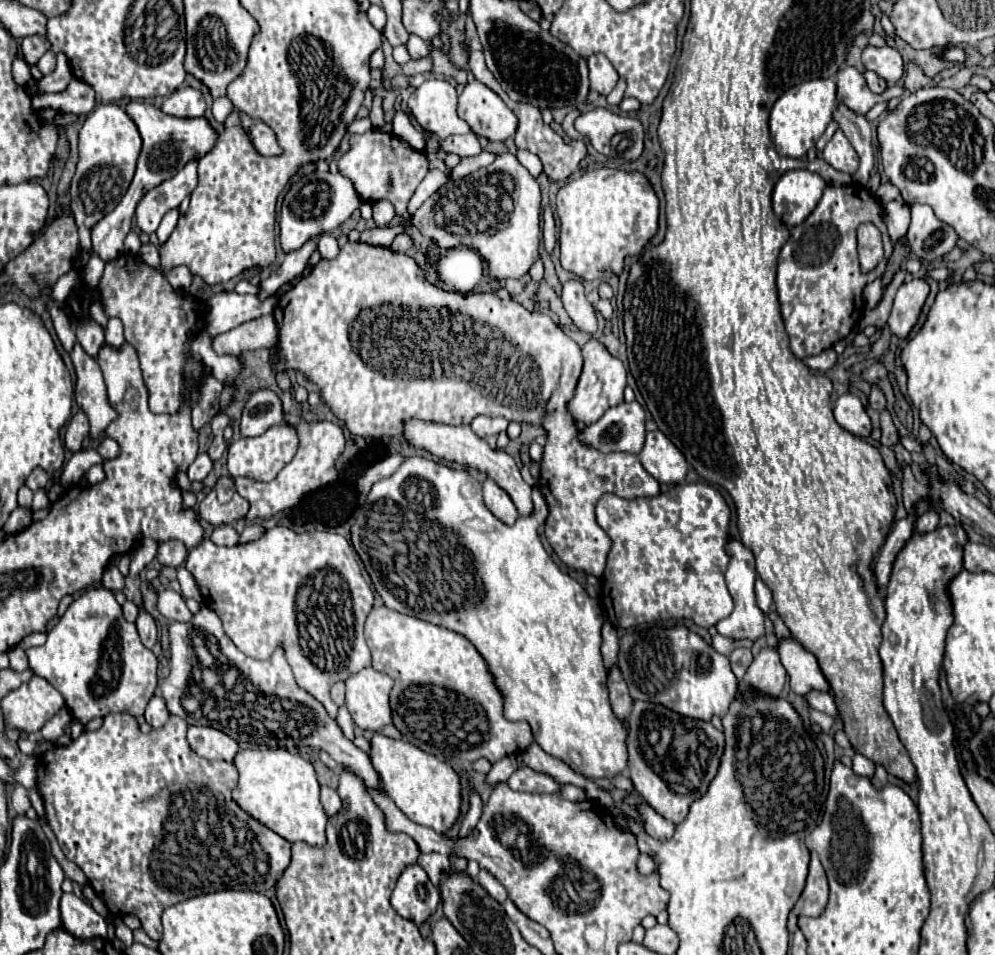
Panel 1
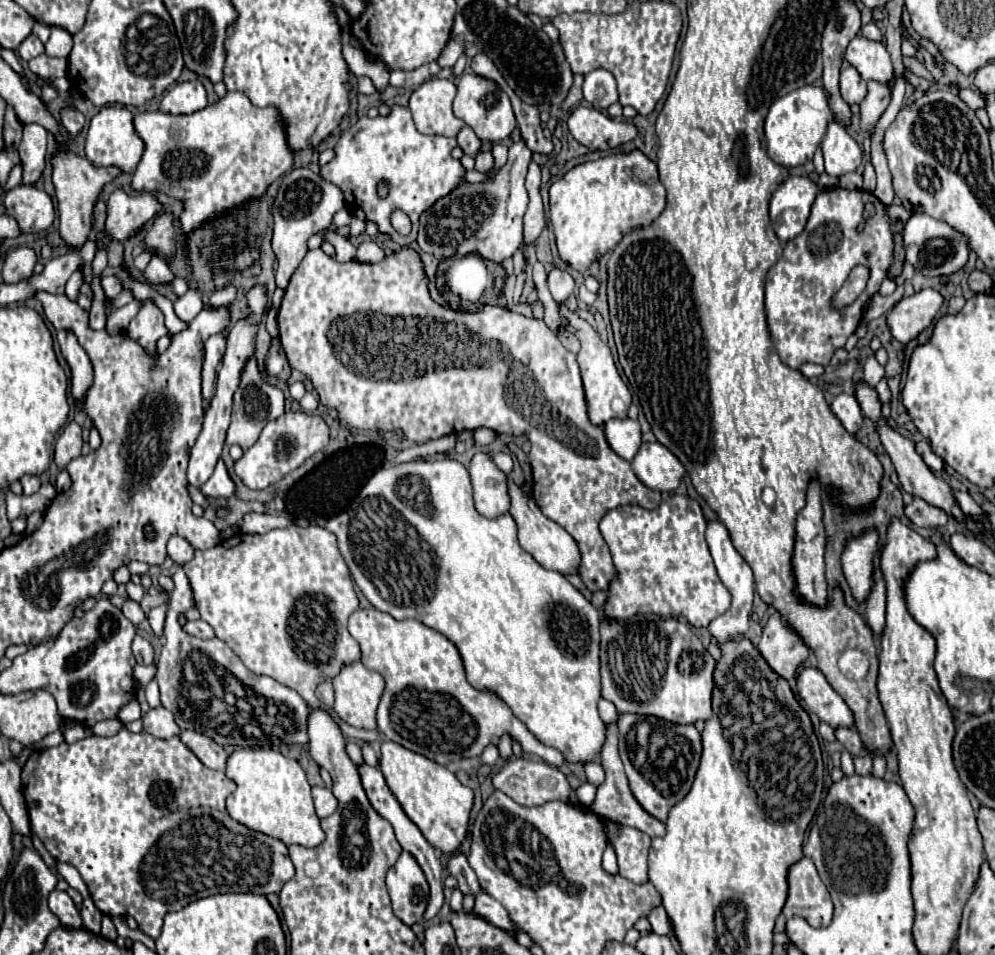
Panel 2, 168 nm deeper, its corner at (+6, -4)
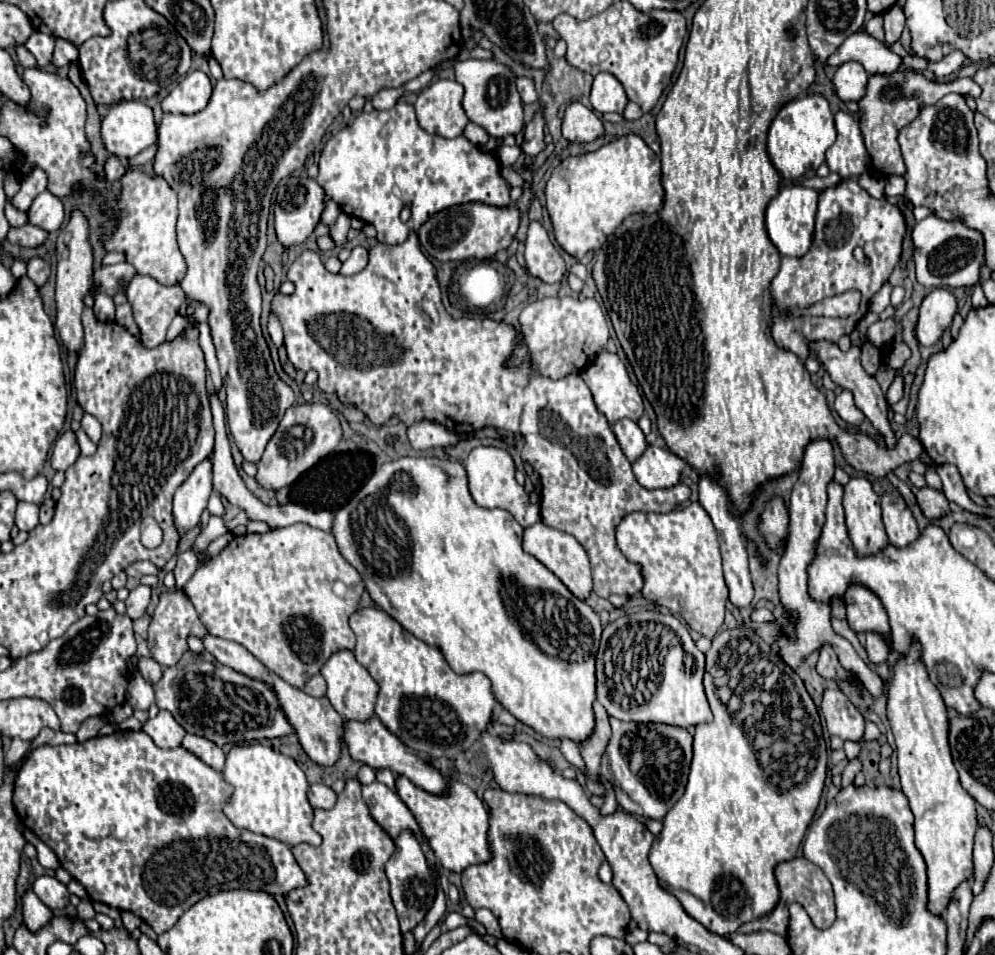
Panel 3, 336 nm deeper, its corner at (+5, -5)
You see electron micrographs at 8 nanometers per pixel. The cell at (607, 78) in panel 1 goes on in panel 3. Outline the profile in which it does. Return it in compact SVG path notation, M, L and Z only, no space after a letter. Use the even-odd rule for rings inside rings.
M602 72L594 78L590 102L592 102L592 108L600 114L604 114L604 112L622 114L628 104L628 98L626 98L622 84L608 72Z

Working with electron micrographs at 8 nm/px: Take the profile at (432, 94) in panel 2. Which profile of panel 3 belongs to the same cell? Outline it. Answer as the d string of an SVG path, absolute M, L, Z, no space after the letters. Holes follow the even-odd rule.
M438 78L426 86L414 104L418 124L430 132L444 138L456 138L464 132L468 116L462 108L464 88L456 80Z

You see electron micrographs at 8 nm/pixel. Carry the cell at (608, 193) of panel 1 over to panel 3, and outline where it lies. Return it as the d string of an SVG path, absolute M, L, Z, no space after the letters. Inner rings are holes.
M628 134L618 140L612 140L600 146L594 152L582 156L570 156L562 160L554 170L546 184L546 210L554 224L556 242L574 258L582 258L590 250L598 250L606 238L622 224L622 220L636 212L658 212L664 202L664 188L660 182L660 158L646 146L646 142L636 136Z

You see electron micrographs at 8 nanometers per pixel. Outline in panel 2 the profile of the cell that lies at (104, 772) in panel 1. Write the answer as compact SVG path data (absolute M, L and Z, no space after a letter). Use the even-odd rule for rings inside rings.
M121 727L119 733L111 735L111 737L98 737L91 735L87 739L81 739L73 745L61 743L57 747L51 749L37 749L31 753L31 757L27 759L23 773L23 795L27 801L27 811L29 811L29 819L33 825L33 831L39 835L39 839L43 841L43 845L47 847L47 851L63 863L73 865L79 875L83 877L83 881L89 887L91 899L95 901L97 909L105 915L111 917L133 917L139 925L139 929L149 935L151 939L157 939L161 933L161 925L163 925L163 917L169 911L179 911L185 905L203 899L203 897L211 897L211 895L219 895L219 893L255 893L255 895L269 895L269 893L279 893L281 887L295 875L293 863L287 855L287 847L273 837L267 837L263 833L251 831L245 825L237 823L231 819L231 815L225 809L225 799L229 793L235 791L235 783L227 779L225 771L213 771L207 769L183 743L181 739L175 735L171 739L157 739L145 731L141 733L132 733L127 731L127 727Z

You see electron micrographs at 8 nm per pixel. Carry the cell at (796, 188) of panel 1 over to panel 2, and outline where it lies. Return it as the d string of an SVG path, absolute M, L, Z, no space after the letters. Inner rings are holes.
M789 177L773 193L769 215L781 243L797 237L809 217L819 187L809 177Z

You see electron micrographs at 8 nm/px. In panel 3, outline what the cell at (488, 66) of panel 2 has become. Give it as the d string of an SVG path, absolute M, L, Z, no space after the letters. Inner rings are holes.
M518 78L518 92L520 92L524 102L536 102L538 100L532 78Z

